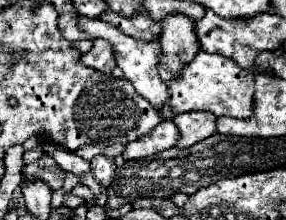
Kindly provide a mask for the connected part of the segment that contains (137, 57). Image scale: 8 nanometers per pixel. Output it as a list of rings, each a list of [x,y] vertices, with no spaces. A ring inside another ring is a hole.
[[[80,16],[76,24],[78,24],[78,28],[80,28],[82,32],[86,32],[92,40],[102,38],[102,40],[106,40],[106,42],[112,44],[112,48],[114,48],[114,58],[116,58],[116,66],[124,72],[124,78],[132,82],[132,86],[136,88],[136,92],[138,92],[140,96],[144,96],[154,108],[160,108],[160,106],[164,104],[164,100],[166,100],[166,96],[168,96],[168,86],[160,80],[158,68],[156,68],[156,64],[158,64],[158,60],[160,60],[160,44],[158,44],[158,42],[154,42],[154,40],[152,40],[152,42],[136,40],[136,38],[132,38],[132,36],[120,32],[120,30],[114,28],[112,24],[106,24],[106,22],[100,20],[100,18],[86,18],[86,16]]]

